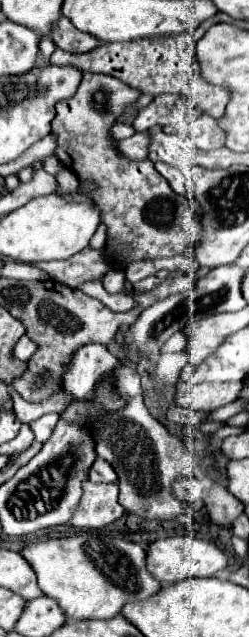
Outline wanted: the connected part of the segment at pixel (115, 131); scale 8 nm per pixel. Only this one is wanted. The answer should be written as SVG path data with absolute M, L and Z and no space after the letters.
M114 124L110 128L110 136L114 140L122 140L122 138L130 138L134 134L134 128L130 124Z

